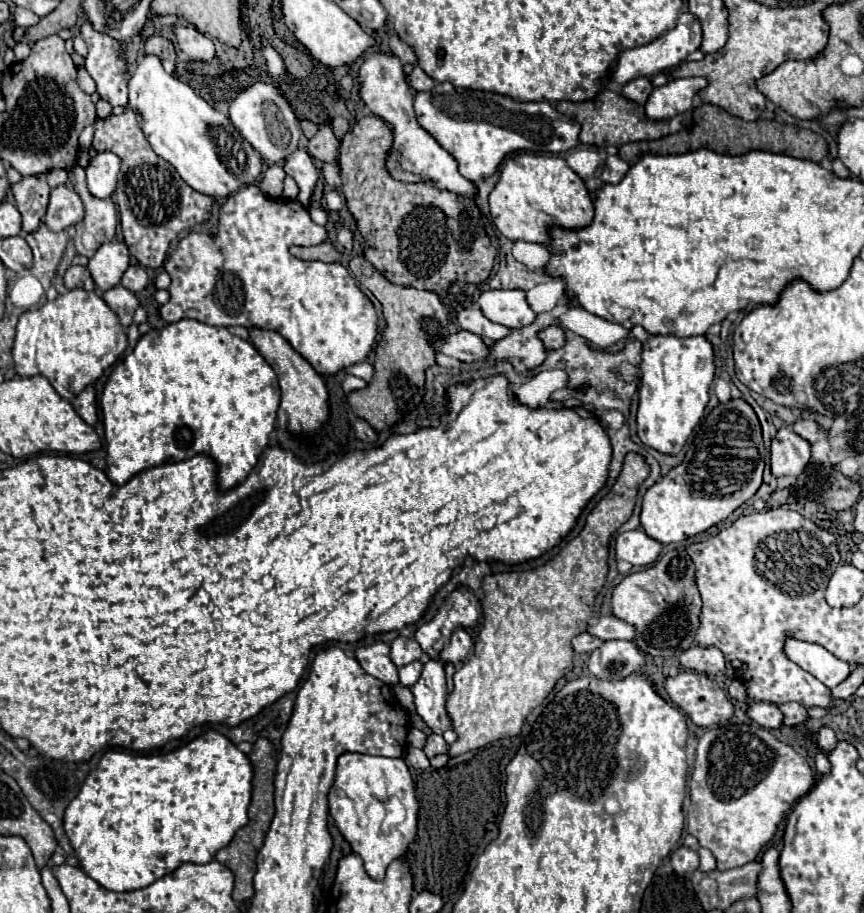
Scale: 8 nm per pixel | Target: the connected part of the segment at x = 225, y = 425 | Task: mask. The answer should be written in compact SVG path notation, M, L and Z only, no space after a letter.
M178 320L174 324L164 326L162 330L150 330L148 334L144 334L136 348L132 350L132 354L128 354L108 376L106 386L102 390L102 414L104 414L104 432L106 432L106 440L108 440L108 456L106 456L106 474L114 484L126 484L134 474L152 468L152 466L160 466L168 460L180 462L186 458L192 458L196 454L208 454L218 462L218 472L220 472L220 488L222 490L230 490L234 486L238 486L242 480L246 480L246 476L252 472L252 468L258 462L258 452L266 448L268 444L268 436L274 430L274 422L276 422L276 410L280 404L280 386L278 386L278 378L274 374L274 370L270 368L270 364L256 352L256 348L230 334L226 328L216 328L216 326L208 326L202 324L198 320Z

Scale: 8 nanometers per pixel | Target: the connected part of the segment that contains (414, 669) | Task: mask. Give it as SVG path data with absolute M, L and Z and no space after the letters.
M420 660L402 666L400 668L400 684L404 688L412 688L416 684L416 680L420 678L420 672L422 672L422 662Z

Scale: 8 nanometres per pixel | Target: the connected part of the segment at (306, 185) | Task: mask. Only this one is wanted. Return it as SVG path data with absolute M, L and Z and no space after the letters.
M298 148L294 150L286 160L284 160L284 172L290 174L298 186L300 186L300 194L298 194L298 202L302 202L304 206L308 206L308 200L310 200L310 194L312 194L312 188L318 180L318 172L316 172L316 166L312 164L312 158L306 150Z

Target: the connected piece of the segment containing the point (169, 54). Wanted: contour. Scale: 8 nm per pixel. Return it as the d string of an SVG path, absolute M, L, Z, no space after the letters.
M164 36L148 38L146 44L144 44L144 52L158 56L162 60L166 72L170 72L170 74L174 72L174 68L176 68L176 48L168 38L164 38Z

